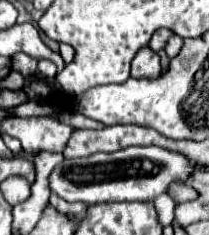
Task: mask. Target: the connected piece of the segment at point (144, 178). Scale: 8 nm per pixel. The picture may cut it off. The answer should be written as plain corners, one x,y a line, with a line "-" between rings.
131,146
111,154
97,152
77,160
63,160
53,168
49,188
67,202
85,202
89,206
101,202
151,202
167,192
171,182
191,182
191,172
193,166
189,160
177,152
159,146

